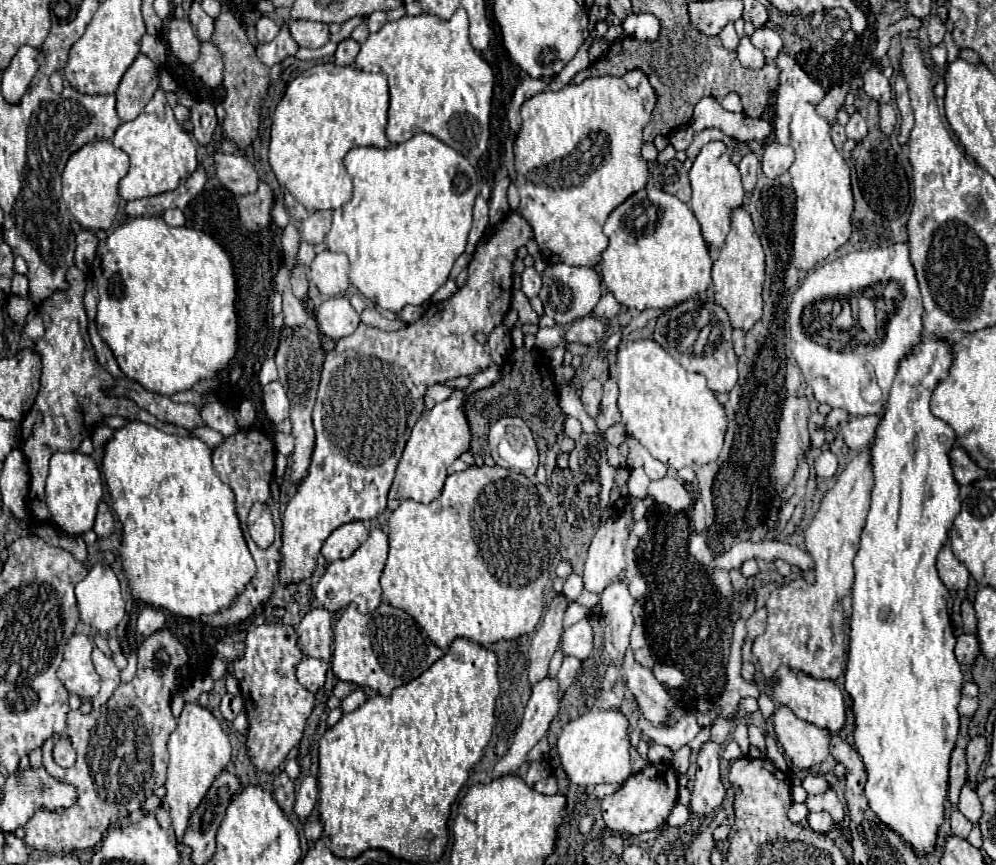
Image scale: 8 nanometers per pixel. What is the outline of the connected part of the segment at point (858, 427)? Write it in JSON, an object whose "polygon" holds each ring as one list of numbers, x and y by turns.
{"polygon":[[867,415,867,417,851,417,843,427,841,433,849,449,859,451,867,449,869,441,875,437,875,431,881,423,881,415]]}

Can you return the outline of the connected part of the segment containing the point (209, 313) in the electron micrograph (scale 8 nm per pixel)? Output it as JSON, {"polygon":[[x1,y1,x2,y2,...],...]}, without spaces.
{"polygon":[[137,217,137,219,117,227,107,239,103,239,99,243,91,273,93,273,93,277,97,281,97,287,99,287,99,307,97,307,97,319,95,319,97,327,99,327,99,335,111,347,111,351,113,351,117,363,119,363,119,369,129,379,141,383,147,391,171,397,179,391,193,389,193,385,199,383,201,379,211,379,219,371,227,369,231,359,237,355,237,349,239,349,239,321,237,321,237,311,235,311,235,299,237,299,235,271,233,271,231,259,225,253,225,249,213,237,209,237,207,233,197,231,197,229,189,229,189,227,171,227,161,217]]}

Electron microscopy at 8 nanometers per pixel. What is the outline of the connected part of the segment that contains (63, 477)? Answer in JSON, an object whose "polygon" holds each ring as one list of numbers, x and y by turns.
{"polygon":[[71,451,71,453,55,453,51,457,47,487,45,487,45,501,55,525,59,525,63,531,71,535,81,535,89,531,95,523,95,513,101,501,101,495,103,495,101,473,89,455]]}

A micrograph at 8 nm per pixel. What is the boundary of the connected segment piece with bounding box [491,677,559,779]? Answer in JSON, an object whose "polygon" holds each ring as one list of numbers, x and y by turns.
{"polygon":[[543,679,533,687,533,695,525,707,521,725,513,737,507,753,497,761,491,777,507,777,519,773,519,767,525,763,529,749,547,735,547,727,559,711,559,687,555,679]]}

